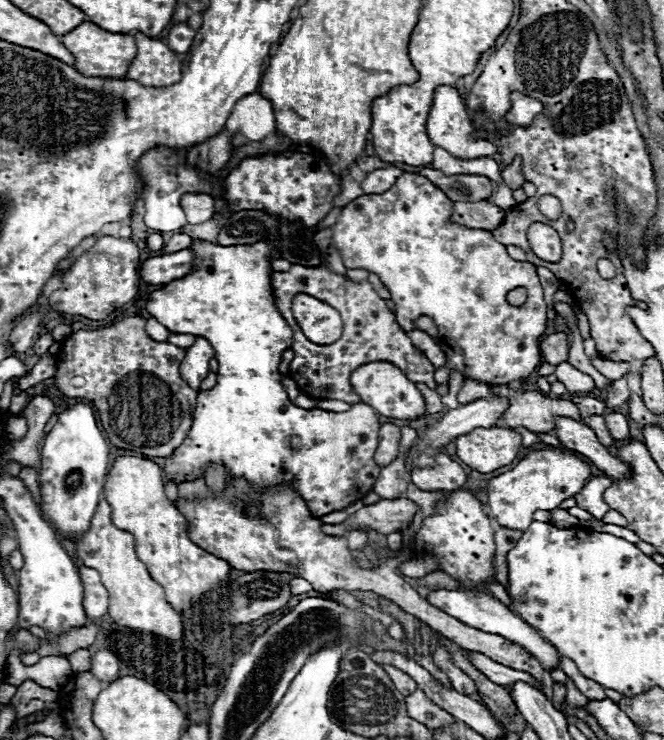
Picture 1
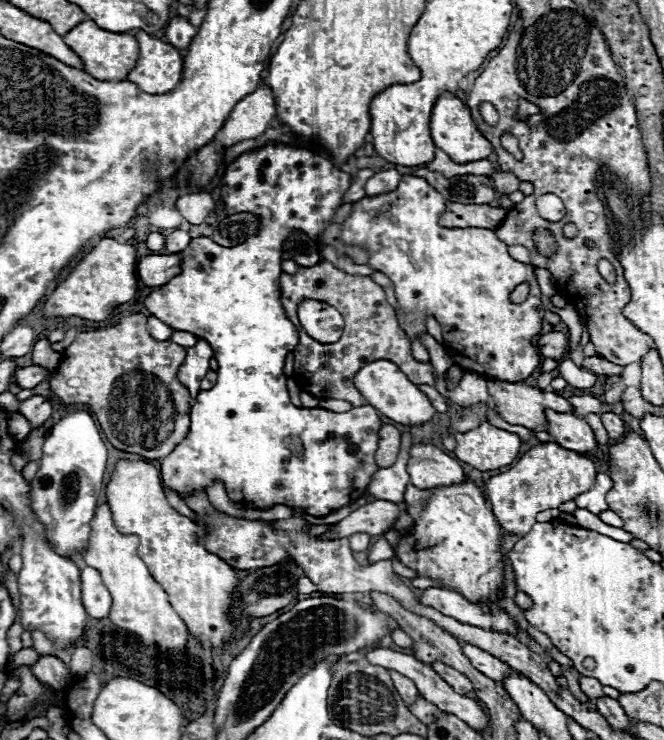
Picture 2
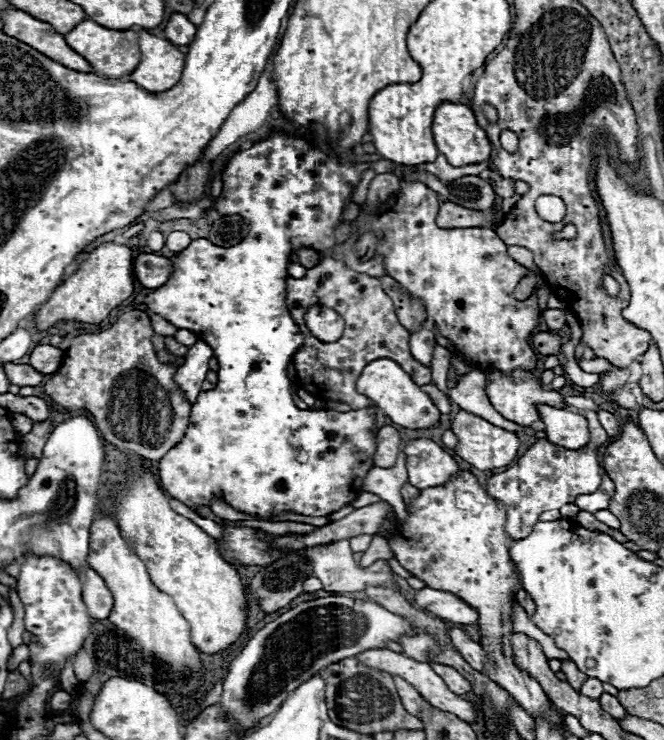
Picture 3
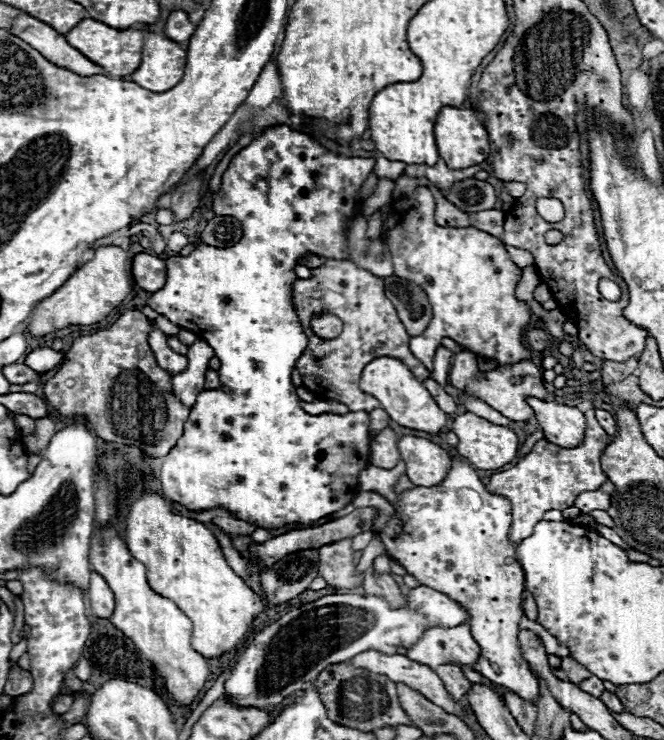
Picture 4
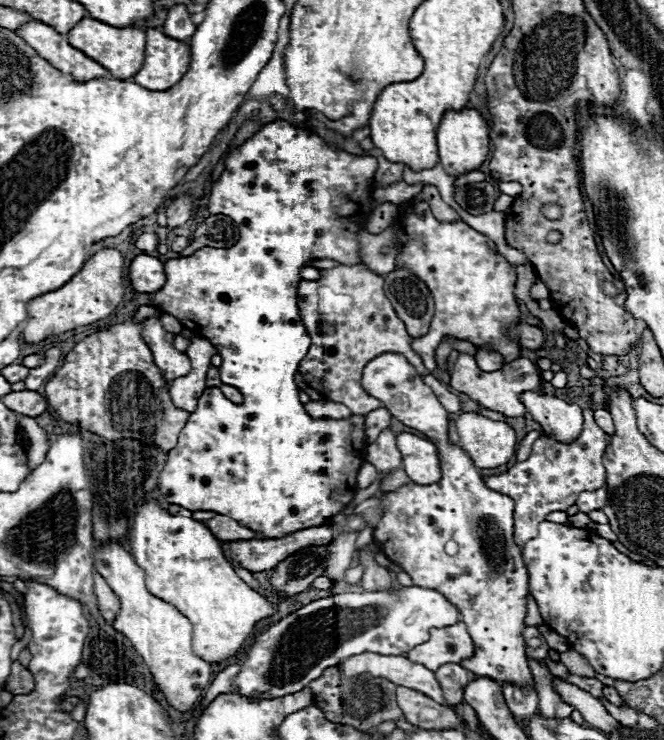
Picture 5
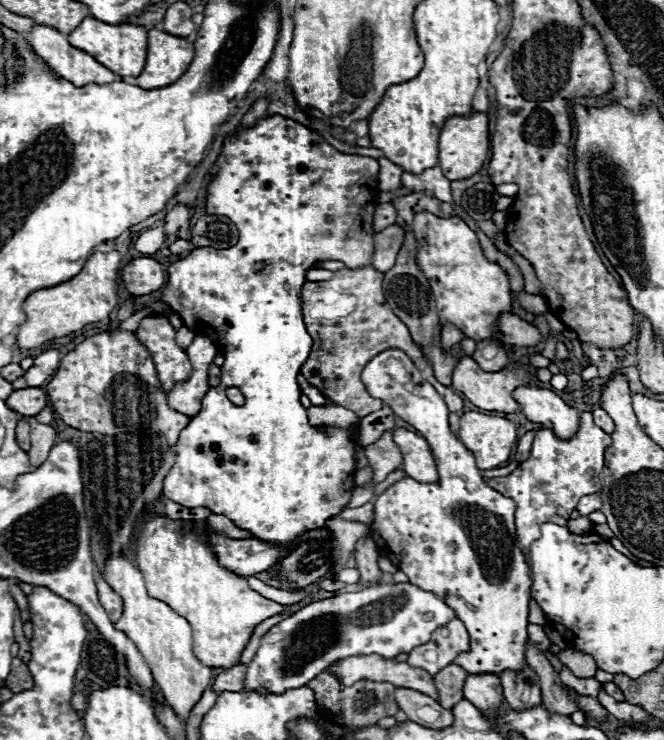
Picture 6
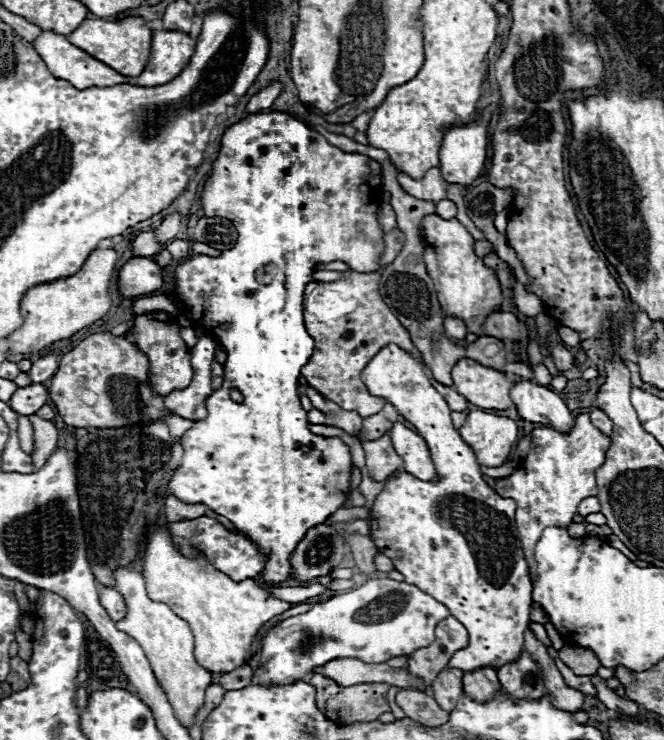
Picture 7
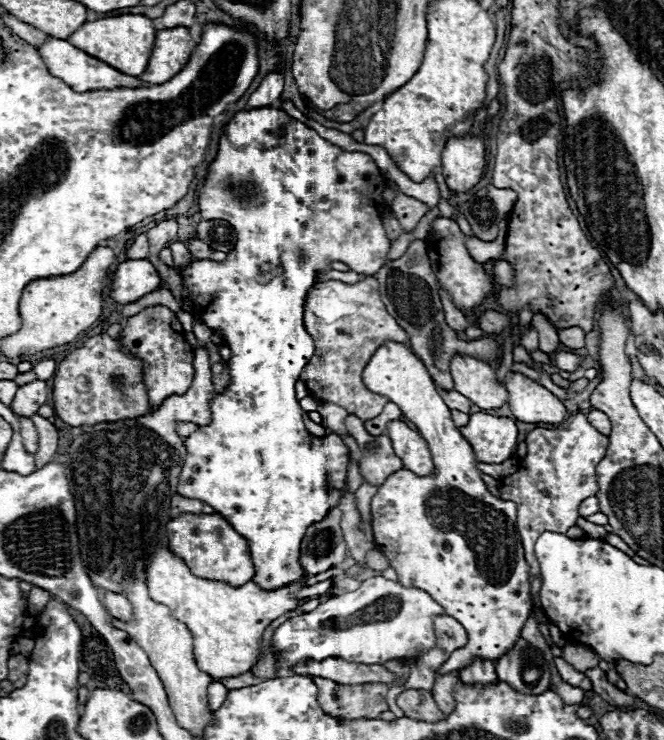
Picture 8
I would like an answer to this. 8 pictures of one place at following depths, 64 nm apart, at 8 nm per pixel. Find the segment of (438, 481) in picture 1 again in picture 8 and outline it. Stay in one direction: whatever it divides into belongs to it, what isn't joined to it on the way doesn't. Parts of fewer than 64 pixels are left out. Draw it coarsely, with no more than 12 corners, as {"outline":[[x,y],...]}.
{"outline":[[402,420],[388,422],[388,436],[404,468],[432,474],[426,440]]}

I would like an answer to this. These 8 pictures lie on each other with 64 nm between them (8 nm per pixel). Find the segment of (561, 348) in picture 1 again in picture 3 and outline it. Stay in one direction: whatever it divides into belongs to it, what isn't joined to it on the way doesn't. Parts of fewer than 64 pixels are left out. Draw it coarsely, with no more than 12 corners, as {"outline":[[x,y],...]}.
{"outline":[[536,332],[532,346],[544,356],[558,354],[562,338],[552,332]]}

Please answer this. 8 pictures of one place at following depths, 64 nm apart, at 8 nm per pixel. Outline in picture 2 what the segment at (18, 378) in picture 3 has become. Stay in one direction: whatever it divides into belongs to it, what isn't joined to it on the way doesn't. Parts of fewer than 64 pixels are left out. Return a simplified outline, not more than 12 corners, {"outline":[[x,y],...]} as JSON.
{"outline":[[20,366],[14,382],[20,388],[38,386],[50,372],[40,366]]}

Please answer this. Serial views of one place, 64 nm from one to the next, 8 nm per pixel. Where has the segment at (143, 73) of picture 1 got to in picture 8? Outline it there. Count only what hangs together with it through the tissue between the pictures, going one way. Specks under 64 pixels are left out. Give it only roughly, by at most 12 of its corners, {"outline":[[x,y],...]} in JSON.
{"outline":[[188,28],[158,30],[148,84],[168,82],[186,66],[196,42]]}

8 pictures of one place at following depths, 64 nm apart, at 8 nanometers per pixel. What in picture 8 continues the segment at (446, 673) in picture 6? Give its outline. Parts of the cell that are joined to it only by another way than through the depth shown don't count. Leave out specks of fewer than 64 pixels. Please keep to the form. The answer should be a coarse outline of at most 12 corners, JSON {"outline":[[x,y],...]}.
{"outline":[[458,672],[438,676],[432,696],[442,714],[454,710],[452,688]]}

